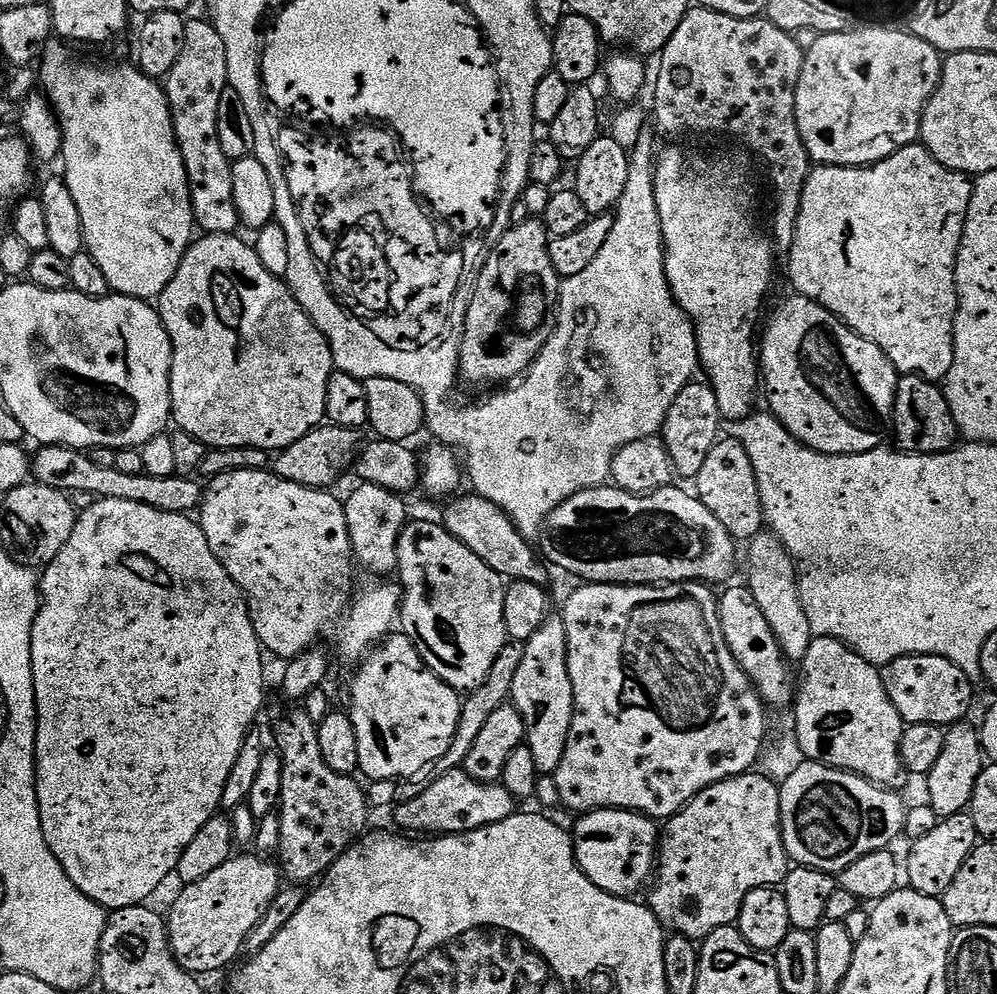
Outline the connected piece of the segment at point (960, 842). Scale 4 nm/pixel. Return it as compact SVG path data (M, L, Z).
M965 810L945 816L935 821L937 824L925 836L920 836L912 844L908 852L908 868L906 864L906 884L918 894L944 897L946 890L950 890L950 882L962 870L966 858L975 850L981 834L974 826L971 811Z

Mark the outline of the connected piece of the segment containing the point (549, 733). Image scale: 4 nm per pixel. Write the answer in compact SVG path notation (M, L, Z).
M548 615L546 622L542 622L542 626L538 626L538 630L534 630L534 634L530 634L530 638L523 641L523 646L522 662L519 663L518 672L514 675L510 703L513 708L518 710L518 714L522 714L524 719L524 738L530 754L534 754L534 766L538 766L541 774L555 774L562 762L562 754L566 754L566 738L570 738L570 722L574 718L574 686L570 686L570 670L568 669L568 655L566 654L566 626L564 625L563 615Z

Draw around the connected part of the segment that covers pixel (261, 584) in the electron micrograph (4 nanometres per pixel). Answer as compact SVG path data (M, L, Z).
M259 468L254 470L238 470L237 472L223 472L220 476L211 477L202 492L202 499L198 509L198 523L206 534L206 542L210 542L210 550L214 554L214 558L218 558L218 562L226 570L226 574L230 574L230 578L240 587L245 600L248 601L250 622L254 626L254 634L260 640L261 649L267 650L269 653L272 651L274 655L281 656L281 661L284 662L293 660L298 654L308 651L309 648L319 641L316 639L331 624L336 624L336 652L346 663L353 663L352 665L355 665L357 662L363 661L364 657L393 631L394 625L398 620L402 592L395 583L376 582L373 588L362 589L352 600L352 579L355 578L356 572L358 573L358 565L352 554L350 534L346 530L346 514L344 513L341 497L331 496L332 494L331 491L322 488L298 486L298 482L284 480L277 476L275 471L261 470Z

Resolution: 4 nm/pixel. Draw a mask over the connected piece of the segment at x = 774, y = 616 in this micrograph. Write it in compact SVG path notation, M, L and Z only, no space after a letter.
M761 530L752 537L748 548L748 580L746 587L754 594L754 602L758 610L762 610L766 622L770 622L770 630L774 630L774 638L780 643L785 657L792 662L803 661L806 650L810 650L810 642L814 639L810 630L810 621L806 618L806 610L802 610L802 598L798 590L796 566L792 557L782 546L778 537L771 531Z

